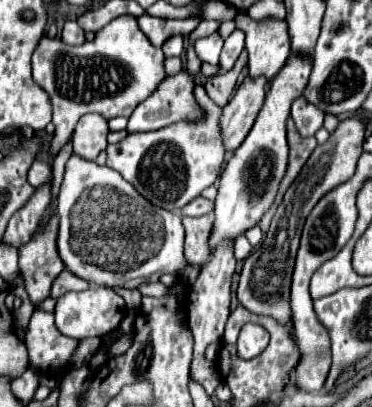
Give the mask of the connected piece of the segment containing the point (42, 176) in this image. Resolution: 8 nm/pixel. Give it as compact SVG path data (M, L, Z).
M36 159L28 171L28 181L36 187L40 185L46 185L50 181L50 175L52 175L52 167L46 163L46 161L40 161Z

